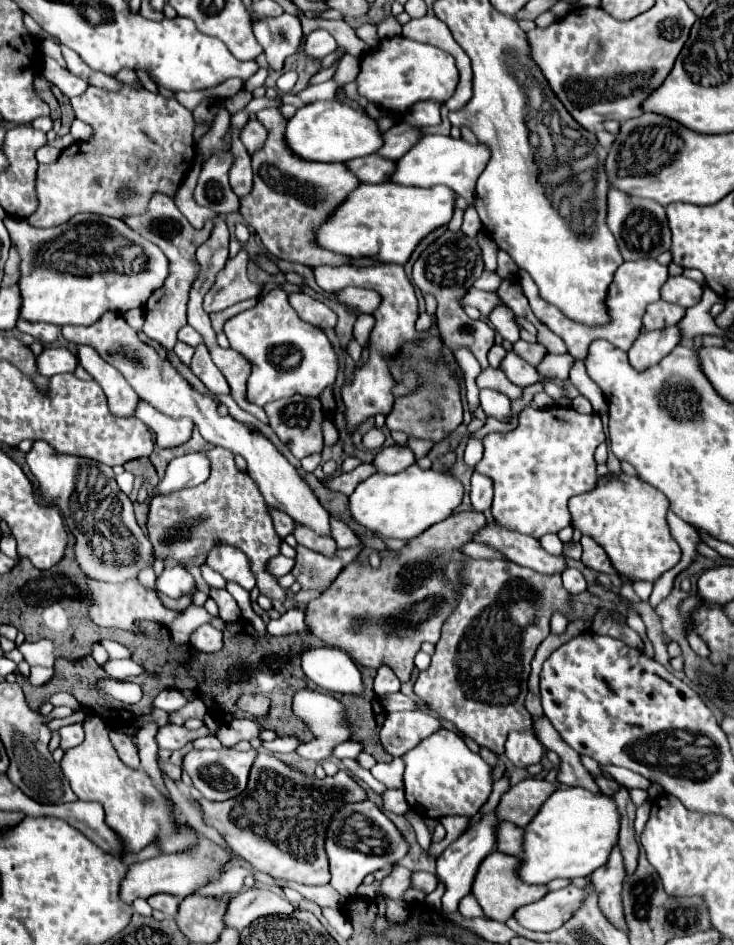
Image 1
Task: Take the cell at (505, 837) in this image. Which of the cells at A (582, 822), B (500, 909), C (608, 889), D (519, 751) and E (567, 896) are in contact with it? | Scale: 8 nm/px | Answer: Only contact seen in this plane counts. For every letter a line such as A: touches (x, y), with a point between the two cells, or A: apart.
A: touches (523, 841)
B: touches (506, 853)
C: apart
D: apart
E: apart

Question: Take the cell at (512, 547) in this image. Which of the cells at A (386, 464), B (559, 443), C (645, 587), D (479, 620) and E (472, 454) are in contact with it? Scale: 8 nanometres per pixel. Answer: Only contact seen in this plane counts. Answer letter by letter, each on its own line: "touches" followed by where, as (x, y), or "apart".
A: apart
B: touches (515, 531)
C: apart
D: touches (531, 568)
E: apart

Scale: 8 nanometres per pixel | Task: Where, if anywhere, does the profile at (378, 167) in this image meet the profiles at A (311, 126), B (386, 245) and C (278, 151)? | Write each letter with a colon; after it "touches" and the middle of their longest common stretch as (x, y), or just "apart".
A: touches (360, 156)
B: touches (375, 183)
C: touches (354, 172)

